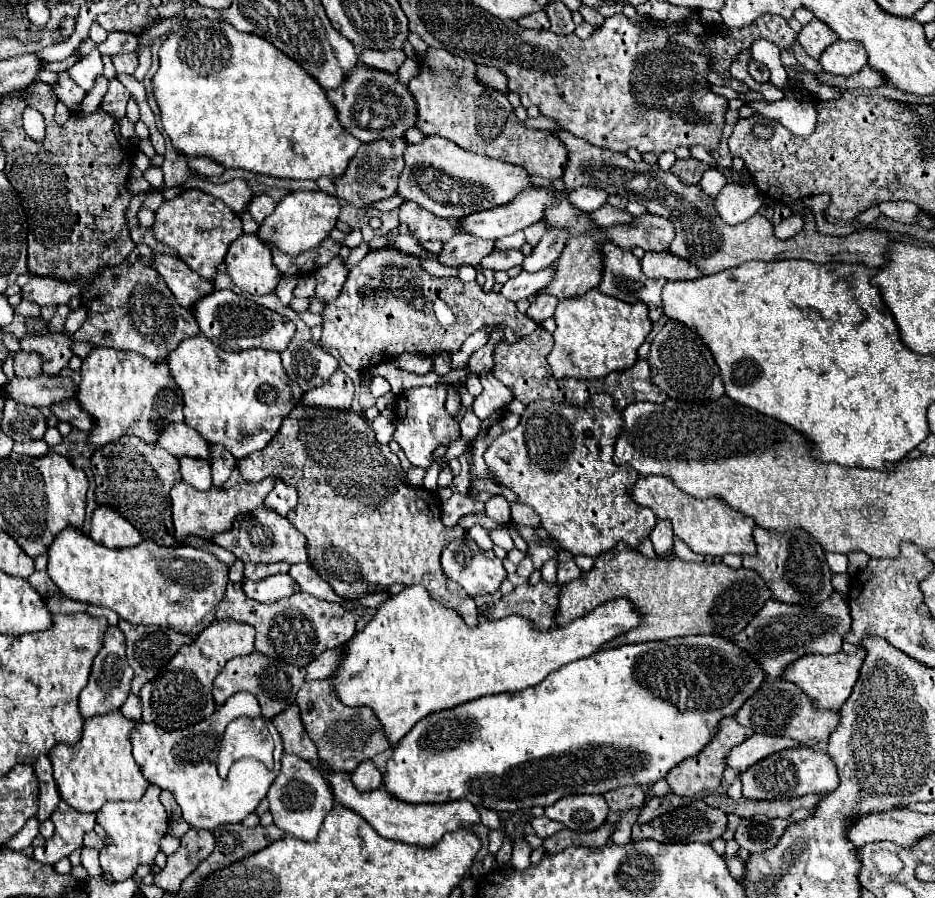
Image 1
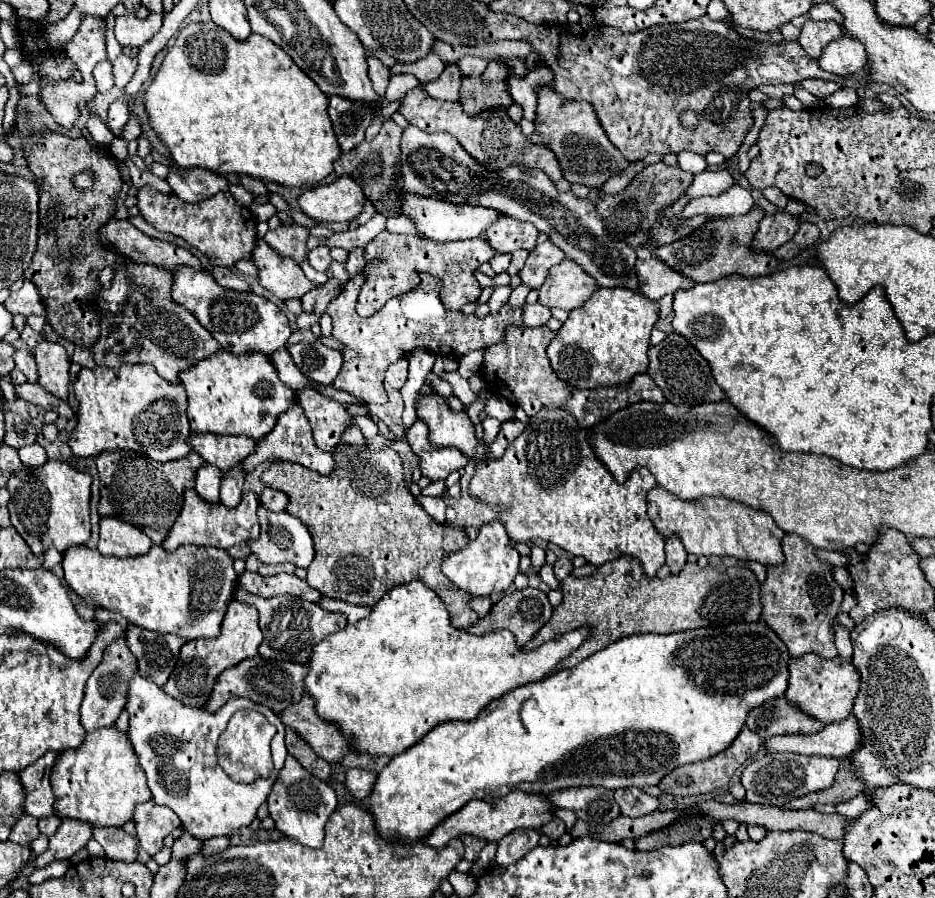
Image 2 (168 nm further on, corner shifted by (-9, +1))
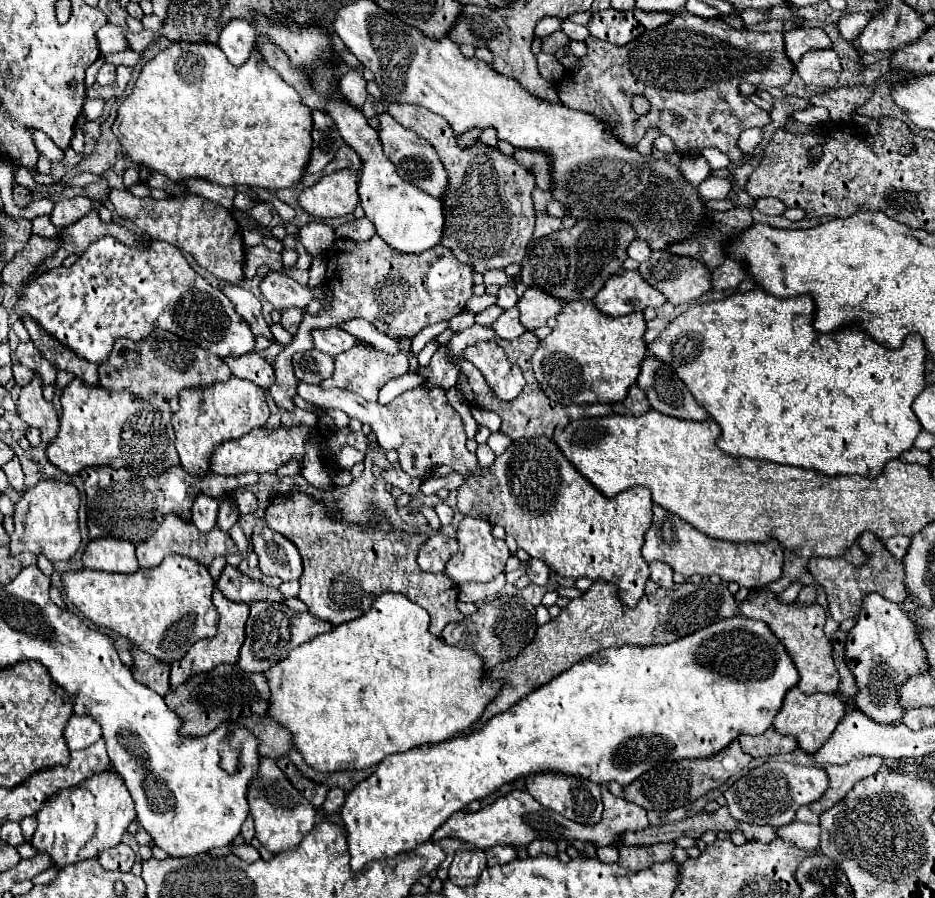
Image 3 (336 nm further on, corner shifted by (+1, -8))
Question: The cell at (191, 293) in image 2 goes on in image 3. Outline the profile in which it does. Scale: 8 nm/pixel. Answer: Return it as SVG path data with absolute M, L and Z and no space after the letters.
M106 235L94 241L94 245L90 245L86 251L82 251L80 259L72 267L58 267L36 277L26 287L24 295L18 297L12 311L20 319L30 317L50 337L66 345L78 357L96 365L102 365L102 361L106 361L118 337L142 341L154 331L154 327L176 333L178 337L188 339L218 357L244 355L254 349L254 335L250 333L246 321L234 311L234 305L228 301L228 297L218 287L212 287L202 275L198 275L190 267L182 251L166 241L152 241L150 245L140 249L128 247Z

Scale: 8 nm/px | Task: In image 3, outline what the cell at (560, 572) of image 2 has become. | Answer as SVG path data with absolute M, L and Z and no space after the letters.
M530 559L526 575L536 585L546 585L548 583L548 567L544 565L542 559Z

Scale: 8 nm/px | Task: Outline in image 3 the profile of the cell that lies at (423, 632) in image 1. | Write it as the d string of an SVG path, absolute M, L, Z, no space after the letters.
M384 593L372 603L372 609L366 615L362 615L362 617L358 617L354 621L346 621L346 623L334 627L330 633L318 635L312 641L300 645L298 649L292 649L284 661L278 661L276 665L272 665L272 669L264 671L268 687L270 687L268 715L276 723L280 723L284 729L290 731L292 745L304 757L306 765L310 765L312 769L316 769L320 773L368 769L372 765L378 765L388 755L404 753L404 751L408 751L412 747L420 747L420 745L428 745L428 743L442 743L442 741L450 739L456 731L468 729L470 725L474 725L482 717L486 705L496 697L500 681L484 679L484 673L482 673L482 665L484 663L482 663L482 659L474 657L474 653L470 653L466 649L448 647L438 637L432 637L430 631L428 631L428 623L430 623L430 617L428 617L426 611L422 611L422 607L418 607L416 603L408 601L406 597L402 597L398 593Z

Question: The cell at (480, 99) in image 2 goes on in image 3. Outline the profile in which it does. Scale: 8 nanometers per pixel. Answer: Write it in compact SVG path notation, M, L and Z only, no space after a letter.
M470 129L468 133L464 133L464 135L456 137L456 141L458 141L458 145L460 145L462 149L468 149L468 147L472 147L472 145L476 143L476 139L478 139L478 135L480 135L480 133L482 133L480 129Z

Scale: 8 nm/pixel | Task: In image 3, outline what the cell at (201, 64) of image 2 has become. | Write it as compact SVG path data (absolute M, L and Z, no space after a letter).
M176 43L176 45L170 45L164 51L160 51L152 61L148 61L140 71L140 77L136 79L136 85L134 85L132 93L118 107L116 119L112 123L112 131L120 139L122 149L130 155L130 159L134 163L144 165L144 167L154 169L154 171L160 171L166 177L170 177L174 183L180 183L184 179L208 179L208 181L214 181L218 185L248 185L248 187L278 191L278 189L284 189L284 187L294 187L302 179L304 167L310 159L310 149L312 149L310 109L306 109L306 105L302 105L302 101L298 99L296 89L292 85L288 85L274 69L270 69L264 63L264 59L258 55L256 49L252 51L252 57L246 65L234 67L226 61L226 55L220 51L218 45L204 45L204 43Z

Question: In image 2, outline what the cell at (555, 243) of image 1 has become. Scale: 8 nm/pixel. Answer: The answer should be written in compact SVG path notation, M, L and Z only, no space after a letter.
M546 240L544 244L538 244L530 252L524 268L520 270L522 282L530 288L540 288L548 276L548 270L556 266L560 260L564 260L564 252L556 248L550 240Z

